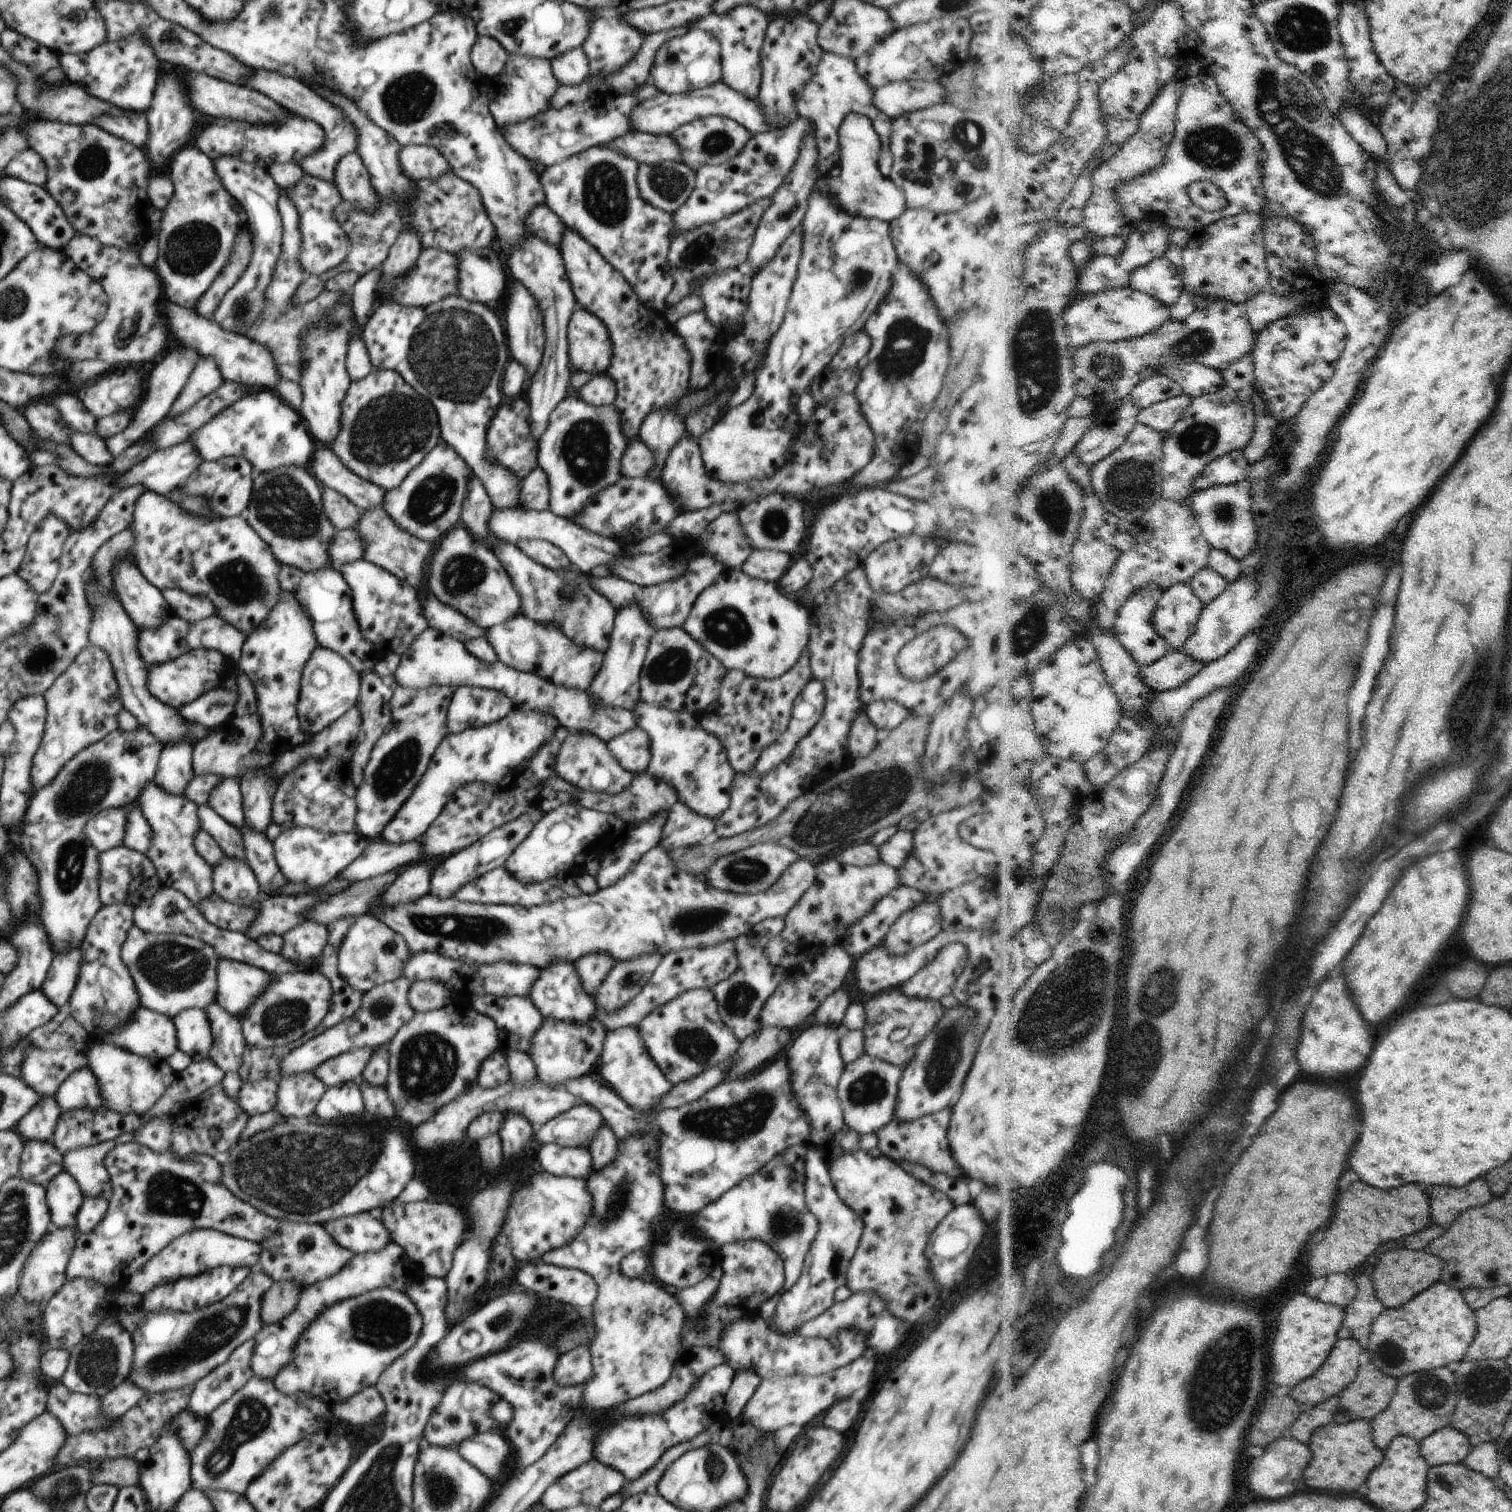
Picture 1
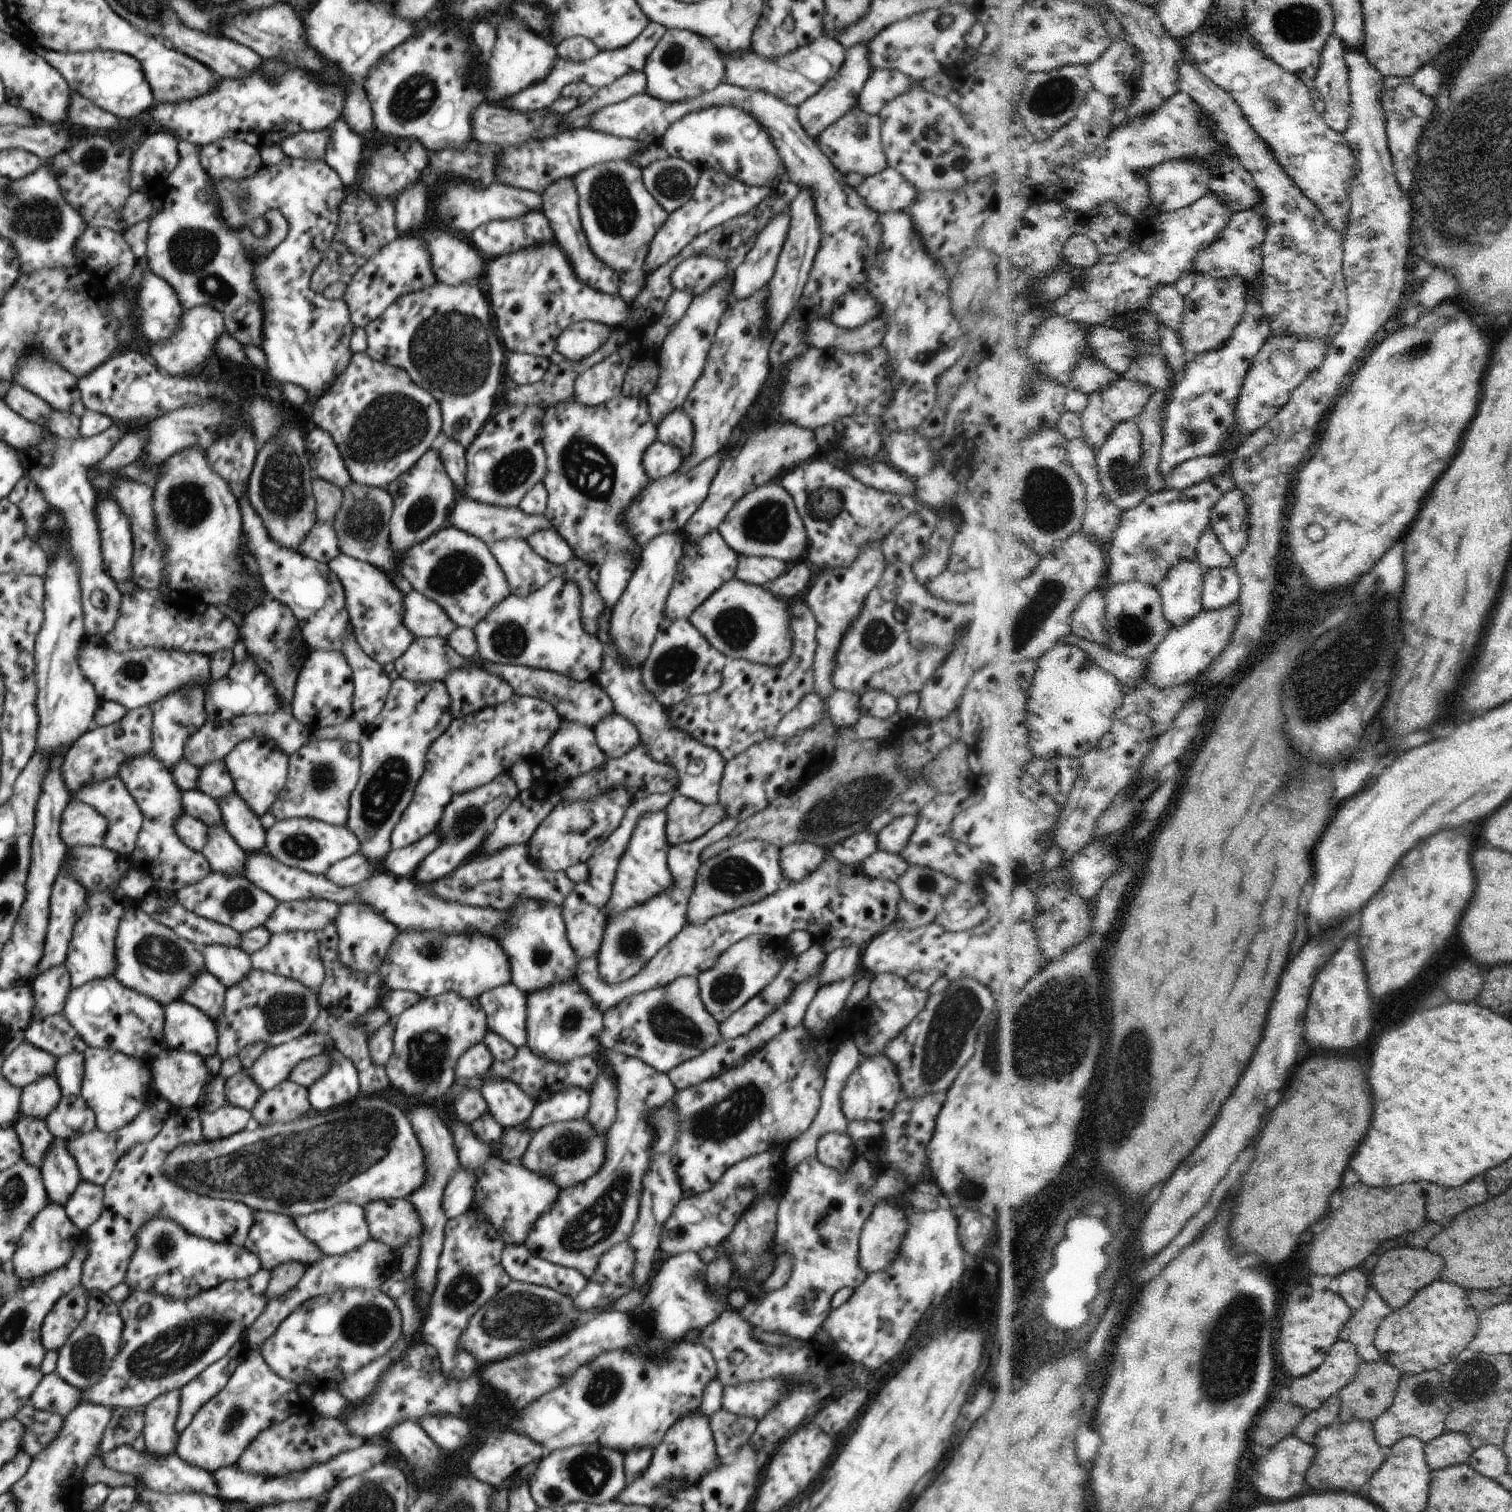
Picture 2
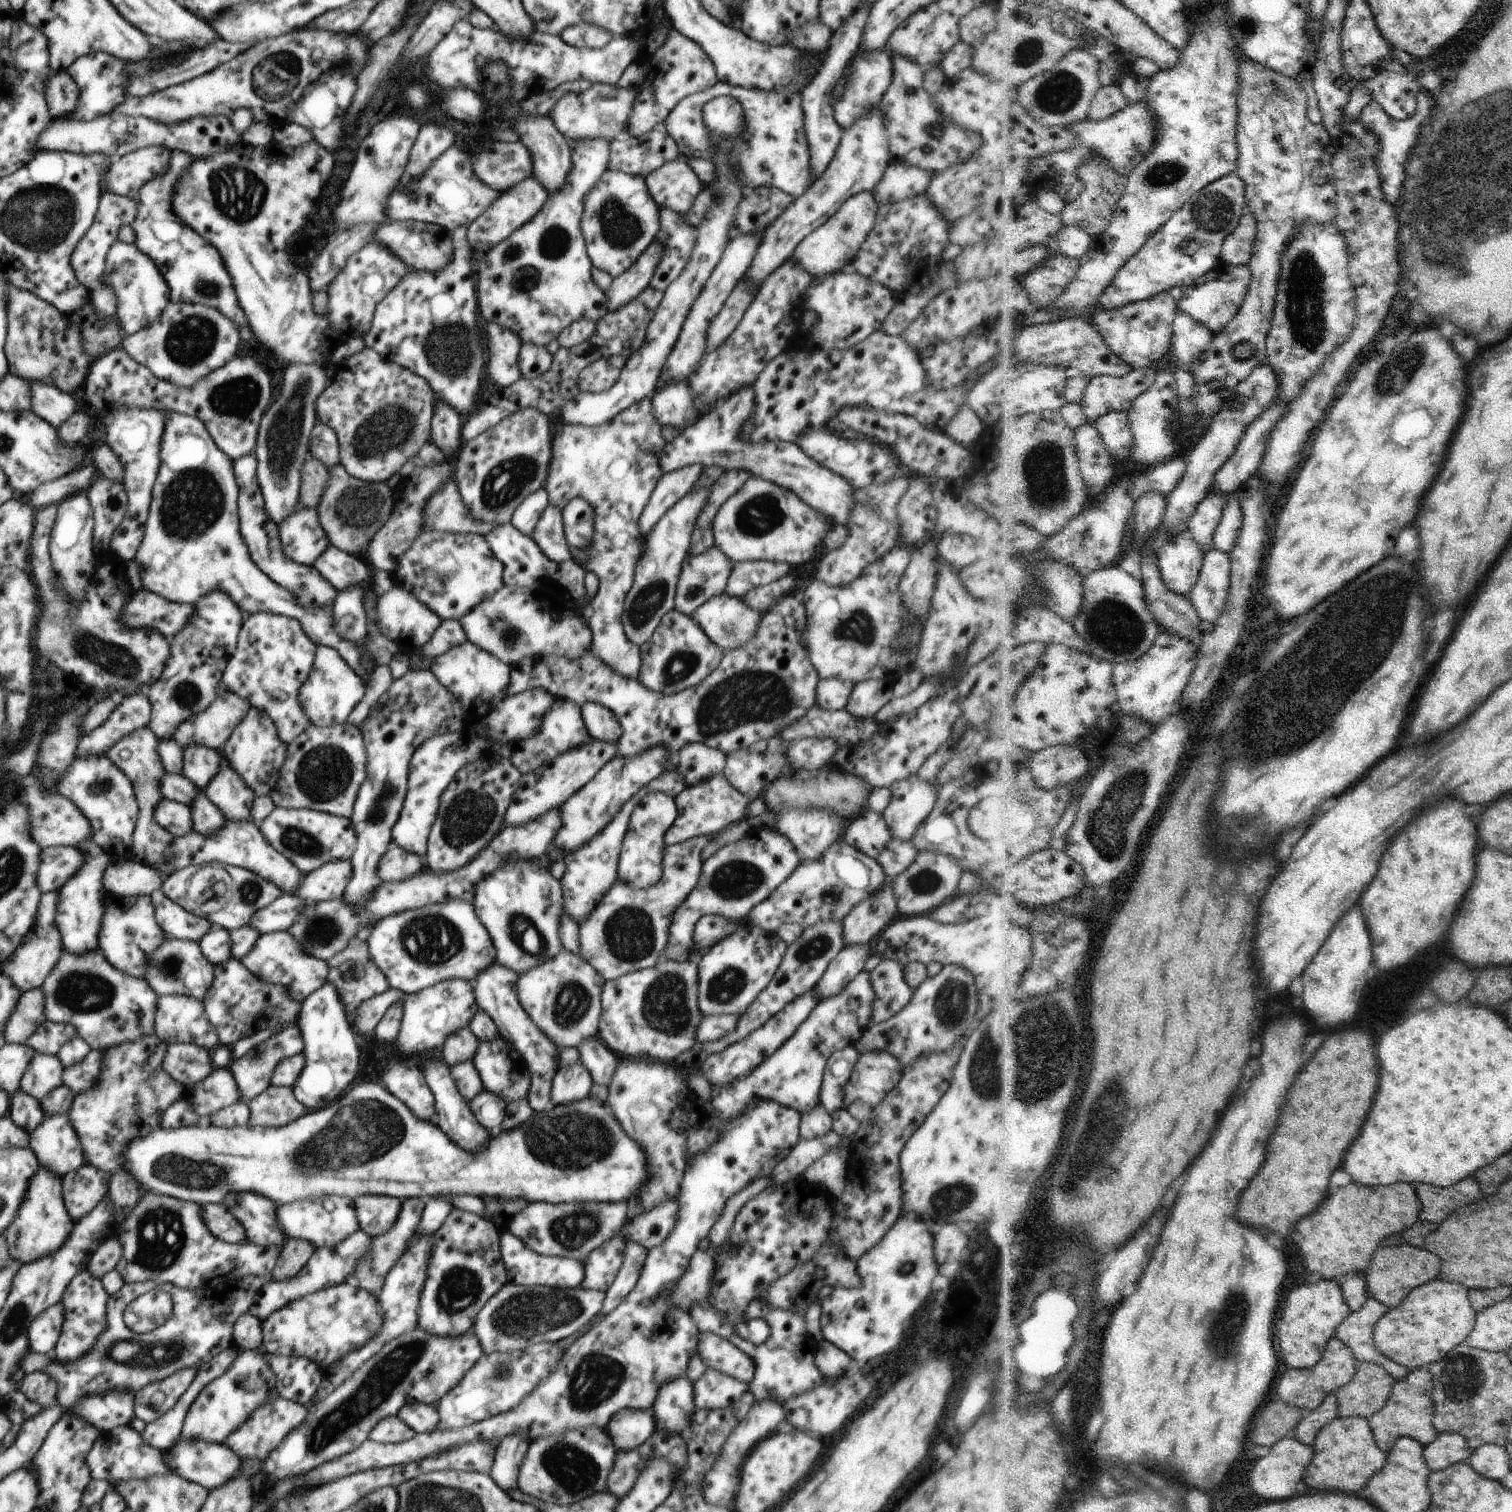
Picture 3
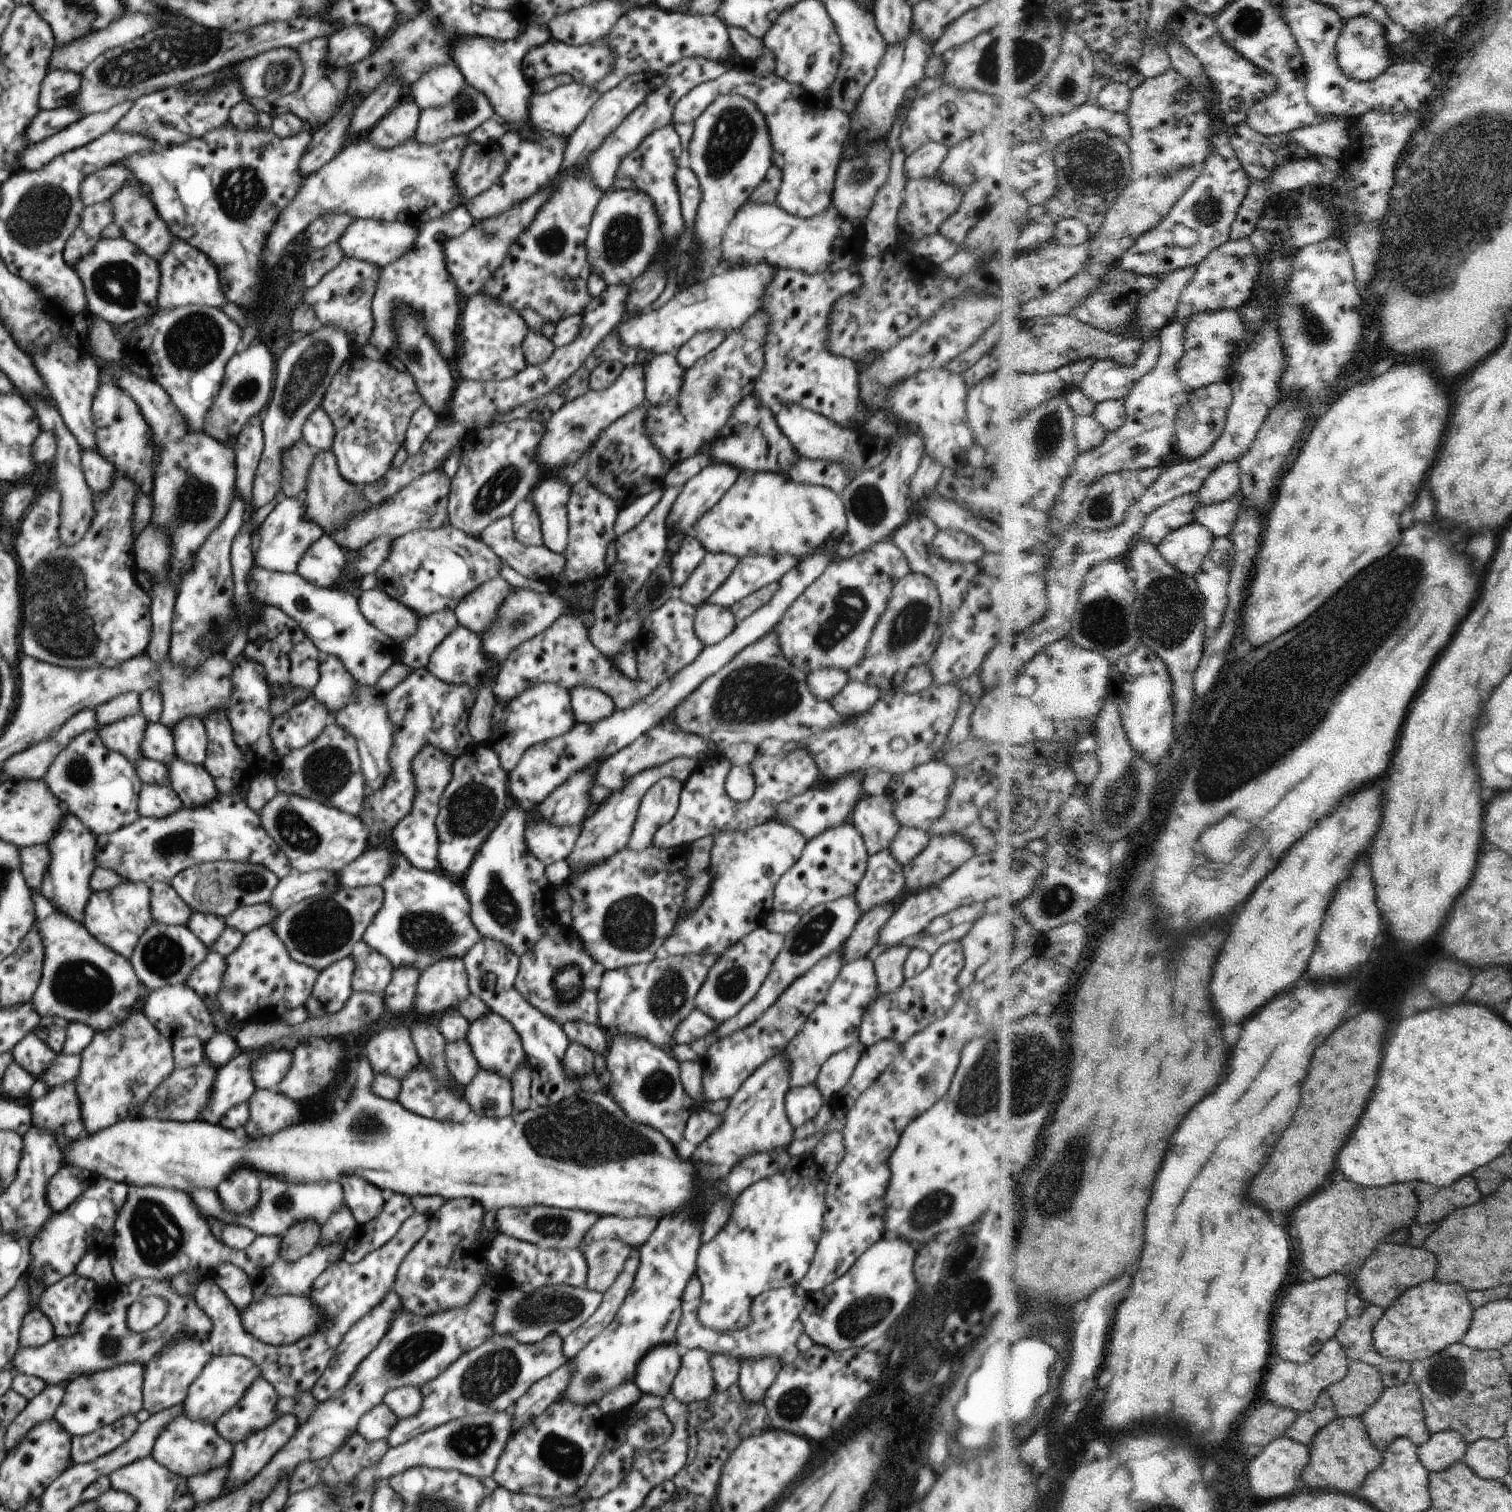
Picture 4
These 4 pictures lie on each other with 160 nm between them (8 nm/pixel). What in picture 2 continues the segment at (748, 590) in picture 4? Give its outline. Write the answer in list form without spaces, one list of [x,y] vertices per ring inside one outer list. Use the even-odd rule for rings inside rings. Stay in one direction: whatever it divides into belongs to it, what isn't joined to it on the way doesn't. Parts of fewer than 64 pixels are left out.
[[[737,556],[736,578],[750,585],[758,585],[766,589],[779,576],[788,572],[789,564],[774,557]]]

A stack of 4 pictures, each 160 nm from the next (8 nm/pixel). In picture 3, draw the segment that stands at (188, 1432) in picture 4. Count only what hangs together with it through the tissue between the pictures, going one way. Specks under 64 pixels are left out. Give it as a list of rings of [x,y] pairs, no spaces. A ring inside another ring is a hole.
[[[180,1439],[173,1447],[164,1451],[167,1452],[171,1472],[189,1481],[200,1482],[208,1490],[220,1488],[224,1482],[230,1482],[232,1478],[236,1478],[240,1472],[241,1458],[238,1458],[227,1445],[217,1445],[195,1439],[190,1441]]]

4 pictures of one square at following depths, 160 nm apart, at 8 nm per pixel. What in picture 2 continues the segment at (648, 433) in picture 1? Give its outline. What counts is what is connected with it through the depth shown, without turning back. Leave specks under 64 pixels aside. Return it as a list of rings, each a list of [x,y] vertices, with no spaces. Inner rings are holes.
[[[729,268],[729,274],[724,279],[712,285],[702,295],[692,299],[686,312],[672,326],[672,330],[663,340],[658,358],[658,362],[661,364],[660,374],[656,386],[647,396],[648,412],[656,428],[663,421],[663,418],[668,416],[668,413],[682,406],[688,392],[694,388],[696,380],[702,376],[718,325],[729,307],[728,296],[730,296],[732,280],[733,272]]]

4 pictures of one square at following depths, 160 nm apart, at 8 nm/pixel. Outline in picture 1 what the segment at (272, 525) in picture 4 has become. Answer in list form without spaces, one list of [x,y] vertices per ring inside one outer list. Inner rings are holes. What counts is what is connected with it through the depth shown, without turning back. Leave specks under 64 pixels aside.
[[[356,529],[337,530],[329,546],[333,568],[339,569],[346,563],[364,559],[365,542]]]

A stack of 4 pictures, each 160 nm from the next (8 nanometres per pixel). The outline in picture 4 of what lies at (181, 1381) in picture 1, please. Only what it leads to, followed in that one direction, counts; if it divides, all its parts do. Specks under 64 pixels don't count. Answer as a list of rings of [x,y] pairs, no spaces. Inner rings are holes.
[[[141,1278],[130,1284],[120,1284],[112,1294],[105,1294],[85,1314],[79,1331],[69,1337],[54,1337],[50,1342],[38,1348],[19,1347],[11,1364],[15,1370],[37,1376],[47,1385],[65,1386],[80,1375],[93,1375],[124,1363],[147,1364],[161,1354],[166,1346],[180,1339],[183,1335],[191,1335],[206,1346],[213,1324],[210,1317],[197,1305],[194,1295],[181,1295],[171,1287],[171,1282],[155,1278]],[[142,1296],[163,1296],[169,1304],[164,1320],[143,1333],[135,1333],[126,1324],[128,1307]]]

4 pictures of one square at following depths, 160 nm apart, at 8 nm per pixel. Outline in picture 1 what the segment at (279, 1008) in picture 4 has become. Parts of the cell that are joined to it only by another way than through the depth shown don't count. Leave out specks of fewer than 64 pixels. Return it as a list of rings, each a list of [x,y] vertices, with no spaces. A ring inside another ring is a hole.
[[[306,920],[284,933],[281,954],[299,966],[299,972],[312,970],[318,964],[327,943],[327,926]]]

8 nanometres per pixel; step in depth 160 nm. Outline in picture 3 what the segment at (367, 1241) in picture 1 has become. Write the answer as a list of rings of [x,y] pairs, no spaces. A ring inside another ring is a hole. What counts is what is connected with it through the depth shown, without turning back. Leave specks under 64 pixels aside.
[[[328,1195],[322,1202],[304,1200],[286,1206],[277,1206],[278,1224],[282,1227],[287,1238],[310,1241],[316,1249],[336,1246],[359,1229],[355,1202],[351,1198],[338,1195]]]

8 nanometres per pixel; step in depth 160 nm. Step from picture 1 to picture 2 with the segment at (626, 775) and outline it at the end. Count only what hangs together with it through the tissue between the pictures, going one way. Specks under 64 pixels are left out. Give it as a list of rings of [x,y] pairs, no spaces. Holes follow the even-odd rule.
[[[562,720],[558,732],[542,750],[540,760],[528,757],[524,761],[532,766],[534,774],[538,774],[540,766],[544,774],[548,762],[552,770],[562,768],[562,772],[566,772],[570,778],[576,778],[590,770],[600,768],[606,762],[606,756],[598,748],[594,732],[590,728]]]

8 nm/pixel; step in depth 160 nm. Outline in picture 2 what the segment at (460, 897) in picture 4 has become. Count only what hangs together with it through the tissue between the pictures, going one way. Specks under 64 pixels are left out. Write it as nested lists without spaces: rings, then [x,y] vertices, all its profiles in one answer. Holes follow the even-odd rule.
[[[434,931],[399,932],[378,974],[390,990],[414,991],[420,998],[452,991],[465,999],[474,999],[483,992],[512,983],[508,955],[496,940],[478,933],[448,937]]]

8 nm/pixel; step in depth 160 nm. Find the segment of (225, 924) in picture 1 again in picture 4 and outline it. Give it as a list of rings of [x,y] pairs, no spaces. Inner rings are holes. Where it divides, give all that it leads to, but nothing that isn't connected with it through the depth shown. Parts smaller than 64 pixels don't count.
[[[218,860],[188,867],[172,878],[170,885],[193,913],[226,918],[237,908],[268,903],[278,881],[279,878],[262,865]]]

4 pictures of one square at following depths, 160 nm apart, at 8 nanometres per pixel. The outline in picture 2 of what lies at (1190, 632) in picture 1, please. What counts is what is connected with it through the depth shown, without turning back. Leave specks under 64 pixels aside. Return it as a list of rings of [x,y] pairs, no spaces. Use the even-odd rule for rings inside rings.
[[[1184,560],[1160,586],[1164,610],[1172,628],[1186,626],[1206,609],[1203,595],[1206,572],[1200,560]]]

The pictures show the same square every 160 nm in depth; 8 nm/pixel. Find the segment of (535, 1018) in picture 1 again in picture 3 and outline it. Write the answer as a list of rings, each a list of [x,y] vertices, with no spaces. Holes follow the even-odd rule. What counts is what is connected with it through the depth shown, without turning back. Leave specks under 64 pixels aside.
[[[494,962],[484,969],[473,982],[473,993],[479,1008],[494,1021],[500,1036],[508,1041],[523,1056],[529,1071],[532,1074],[529,1095],[529,1105],[534,1111],[546,1110],[551,1106],[550,1089],[553,1076],[556,1072],[556,1064],[559,1061],[558,1048],[526,1014],[521,1007],[517,980],[519,974]]]

